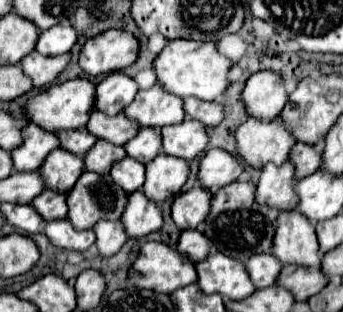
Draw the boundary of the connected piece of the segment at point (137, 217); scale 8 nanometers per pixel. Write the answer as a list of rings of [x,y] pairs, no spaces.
[[[135,191],[127,195],[127,205],[121,215],[121,223],[127,237],[145,237],[161,229],[163,217],[157,205],[145,201],[145,197],[141,197],[141,191]]]

